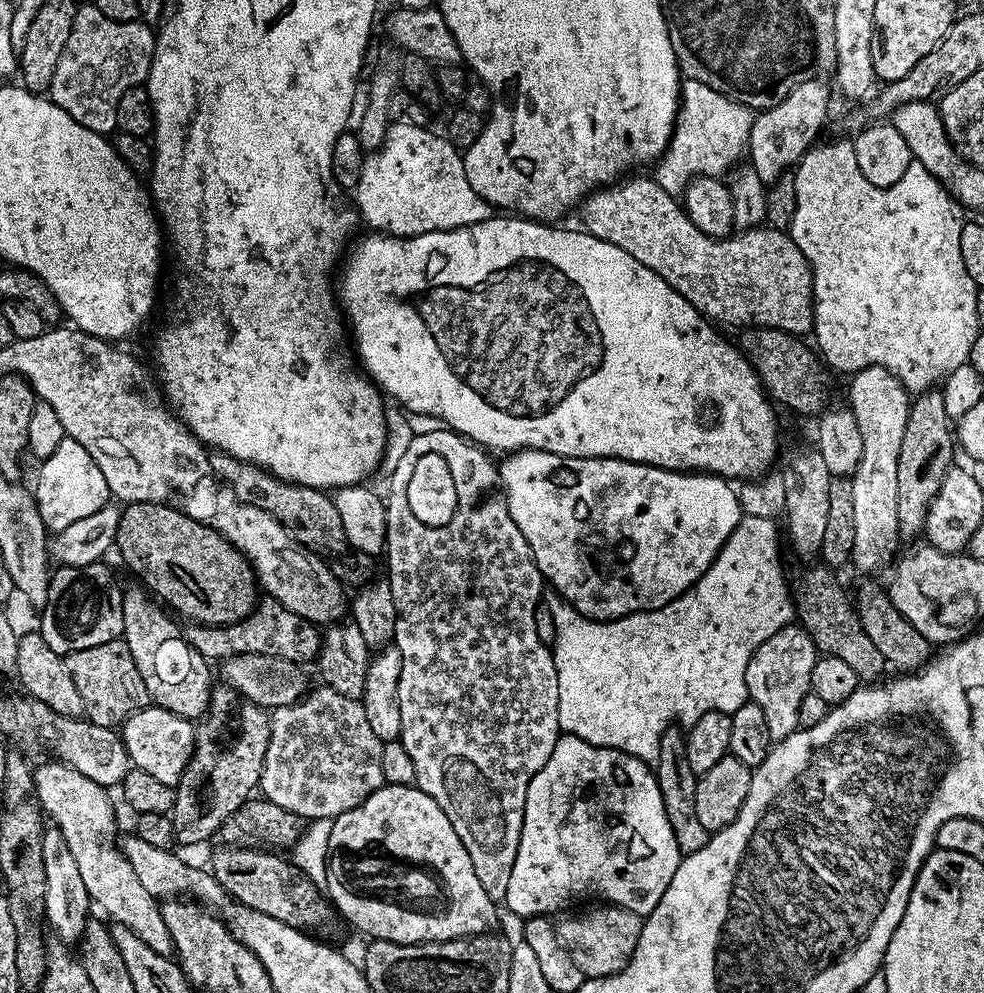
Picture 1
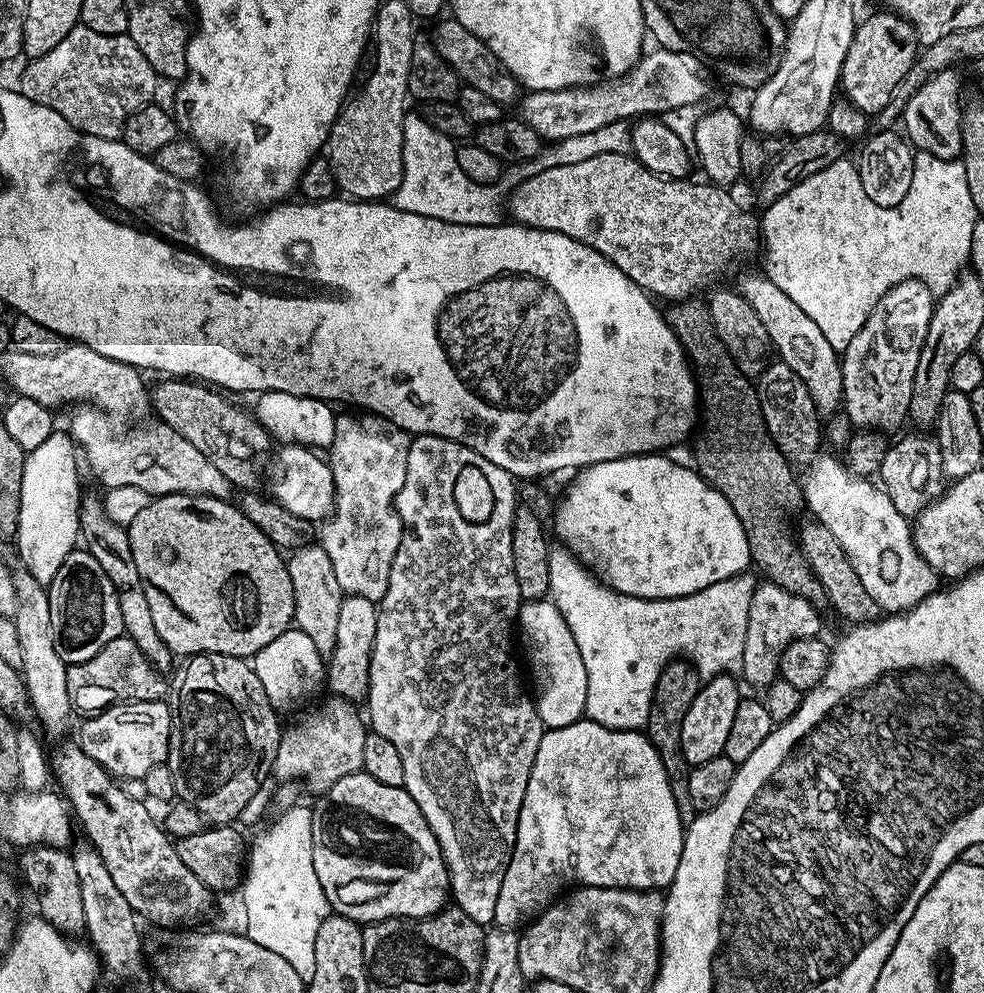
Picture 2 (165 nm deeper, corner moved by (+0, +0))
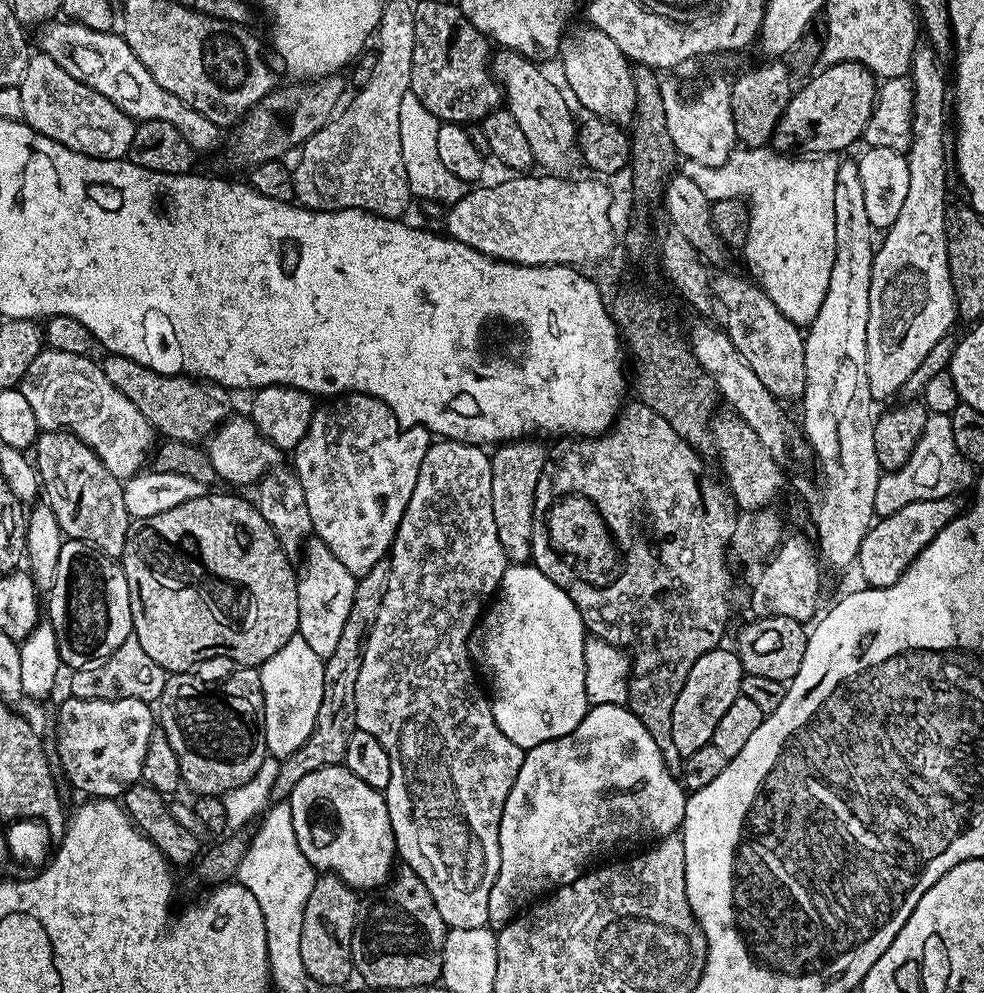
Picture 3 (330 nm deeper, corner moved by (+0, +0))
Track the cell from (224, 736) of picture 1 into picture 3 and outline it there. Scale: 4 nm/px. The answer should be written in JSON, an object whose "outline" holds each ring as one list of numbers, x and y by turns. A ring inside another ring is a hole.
{"outline":[[240,666,213,688,200,689,192,684,192,672,173,672,168,677,158,701,158,724,166,734,174,754,178,754,178,766,182,770,182,784,196,796,219,796,250,782,265,757,269,755,264,733,264,687,260,669,256,666]]}

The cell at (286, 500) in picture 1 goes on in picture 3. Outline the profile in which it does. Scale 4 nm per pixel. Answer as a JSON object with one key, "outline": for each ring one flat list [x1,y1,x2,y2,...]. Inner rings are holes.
{"outline":[[112,354,107,358,109,360,102,364,106,378,142,410,142,418,146,418,161,437,199,445,207,441,233,411,229,393,211,382,201,382,184,374,163,376,128,356]]}

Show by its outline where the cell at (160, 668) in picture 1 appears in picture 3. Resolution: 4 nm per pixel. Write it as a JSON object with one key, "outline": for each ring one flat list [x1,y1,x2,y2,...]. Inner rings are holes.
{"outline":[[41,431,34,448,40,451,39,483,43,495,48,495,45,496,46,503,54,510,63,535,85,541,101,550,123,549,130,517,122,481,102,466,98,454,94,454,86,442,69,432]]}

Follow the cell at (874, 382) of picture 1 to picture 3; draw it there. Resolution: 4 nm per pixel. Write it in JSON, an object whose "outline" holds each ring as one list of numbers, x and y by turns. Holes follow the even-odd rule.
{"outline":[[920,58,913,59,910,65,910,79,914,89,914,136,913,142,906,153,907,169,910,172,910,185,906,192,906,199,902,202,902,209,899,210,898,218,889,225,886,235,881,239,880,245,874,258,874,266,871,268,870,282,870,314,867,316,866,324,866,344,867,344,867,366,866,374,870,382,870,394,873,400,883,402,887,396,895,397,904,382,910,378,910,374,917,370,926,358,928,351,936,346,937,342,947,337,952,324,957,323,958,313,956,311,956,296,953,294,952,279,949,278,949,258,948,258,948,217,944,210,946,208,946,158,944,156,944,76,940,73,940,68,936,64,923,64]]}

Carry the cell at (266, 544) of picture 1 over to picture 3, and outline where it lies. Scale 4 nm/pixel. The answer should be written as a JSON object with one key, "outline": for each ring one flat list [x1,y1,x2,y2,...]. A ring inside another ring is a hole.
{"outline":[[53,348,42,350,38,358,30,362,30,370,26,370,18,387,26,402,30,402,30,410,34,410,34,418,43,431,74,434,98,454,110,474,123,482,149,463,158,436,152,424,142,418,142,410,110,383,103,367,90,357,66,354]]}

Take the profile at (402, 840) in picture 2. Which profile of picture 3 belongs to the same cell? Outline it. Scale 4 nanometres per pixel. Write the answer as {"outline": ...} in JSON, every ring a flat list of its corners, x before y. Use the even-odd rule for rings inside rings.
{"outline":[[343,763,326,765,306,774,294,786,293,792,286,799,286,811,292,817,298,850,311,862,317,873,342,878,342,882,357,890,375,890,388,883,393,871,391,860,392,856,394,860,396,852,396,835,390,826,390,814,381,789,366,786,366,782,350,774]]}

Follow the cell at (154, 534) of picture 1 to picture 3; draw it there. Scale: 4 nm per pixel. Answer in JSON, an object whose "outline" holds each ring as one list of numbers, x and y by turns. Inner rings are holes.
{"outline":[[205,494,190,502,182,502,182,506,174,506,174,510,147,516,140,521,152,524,152,528,160,528,160,532,168,532,164,540,180,540,180,544,188,548,188,556,196,552,196,556,200,556,200,564,208,564,208,572,228,576,228,580,236,580,236,584,244,584,244,588,252,588,252,592,256,592,256,608,248,612,256,628,252,628,252,632,236,632,236,640,244,644,248,636,260,636,260,640,264,640,264,648,256,648,256,644,248,648,248,644,244,644,244,648,240,648,240,656,232,659,233,665,259,666,260,656,269,660,278,649,286,646,289,638,297,635,297,569,292,569,293,561,284,553,274,530,270,530,266,518,262,518,260,509,251,499]]}

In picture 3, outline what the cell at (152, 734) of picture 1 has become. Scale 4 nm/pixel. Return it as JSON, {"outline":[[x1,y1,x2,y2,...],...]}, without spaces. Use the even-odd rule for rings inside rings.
{"outline":[[74,695,60,708,56,716,56,728,60,731,60,760,68,780,88,798,120,798,127,788,140,780,142,758,146,758,146,746,154,731,154,708,147,700,83,700]]}

